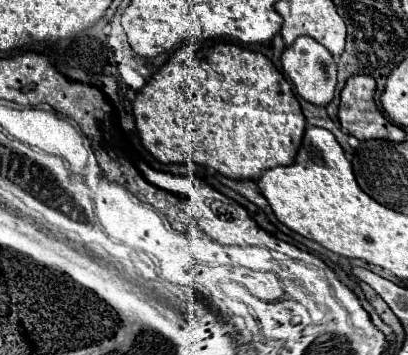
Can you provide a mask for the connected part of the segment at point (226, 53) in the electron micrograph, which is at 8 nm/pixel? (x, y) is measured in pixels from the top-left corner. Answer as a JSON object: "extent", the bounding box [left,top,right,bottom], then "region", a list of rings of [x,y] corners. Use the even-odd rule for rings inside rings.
{"extent":[134,41,306,181],"region":[[[202,41],[202,43],[188,43],[188,45],[182,45],[166,65],[160,67],[158,73],[152,75],[152,79],[138,91],[136,99],[134,99],[134,119],[136,119],[136,129],[140,133],[140,139],[144,143],[144,147],[160,161],[160,163],[170,164],[182,164],[194,162],[198,165],[206,165],[206,167],[212,167],[216,169],[218,173],[230,177],[230,179],[252,179],[256,181],[264,169],[268,167],[276,167],[276,165],[292,165],[294,163],[294,157],[298,153],[298,147],[300,147],[300,141],[302,141],[302,135],[304,135],[304,129],[306,129],[306,119],[302,115],[302,109],[300,109],[300,103],[298,99],[294,97],[292,93],[292,87],[288,85],[286,77],[272,65],[272,61],[268,57],[264,57],[262,53],[254,53],[254,51],[246,51],[246,49],[240,49],[232,43],[222,43],[222,41]]]}

